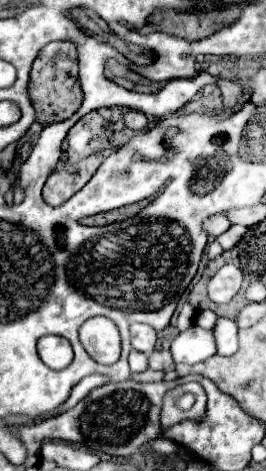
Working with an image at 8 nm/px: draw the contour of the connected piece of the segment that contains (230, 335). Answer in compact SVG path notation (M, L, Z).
M218 318L214 326L214 340L216 340L216 350L220 356L232 356L238 348L238 328L236 322L230 318Z

